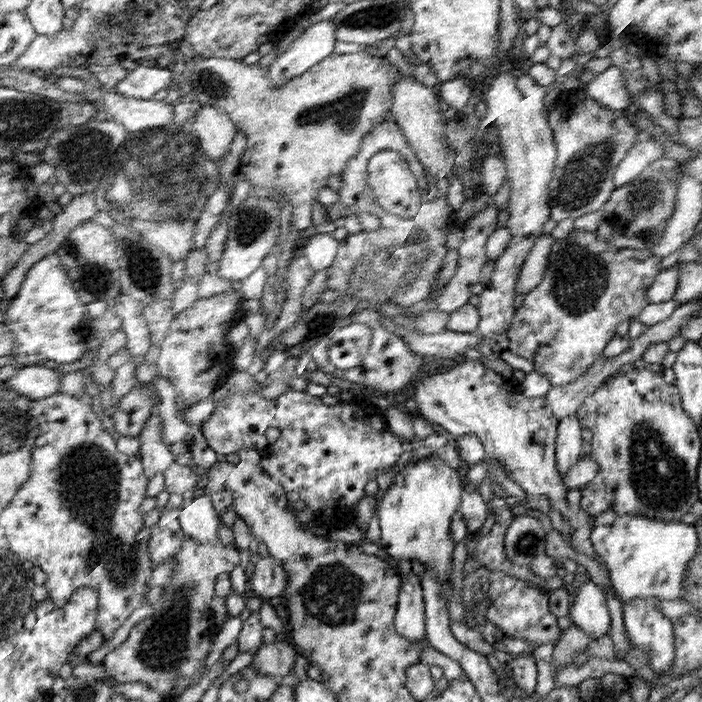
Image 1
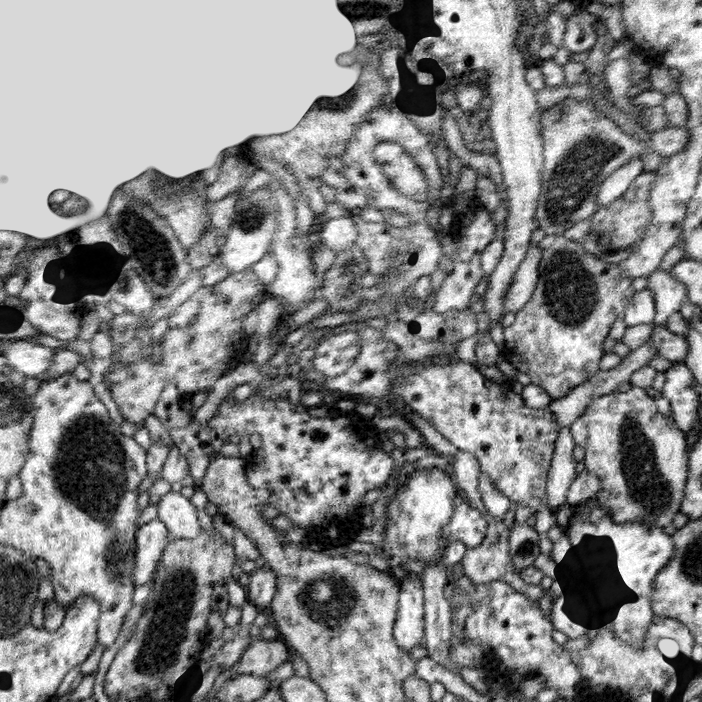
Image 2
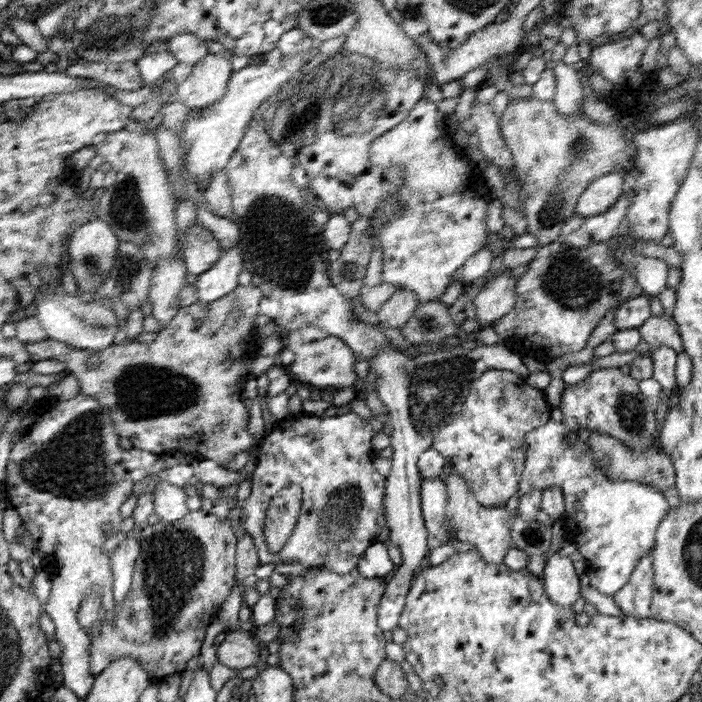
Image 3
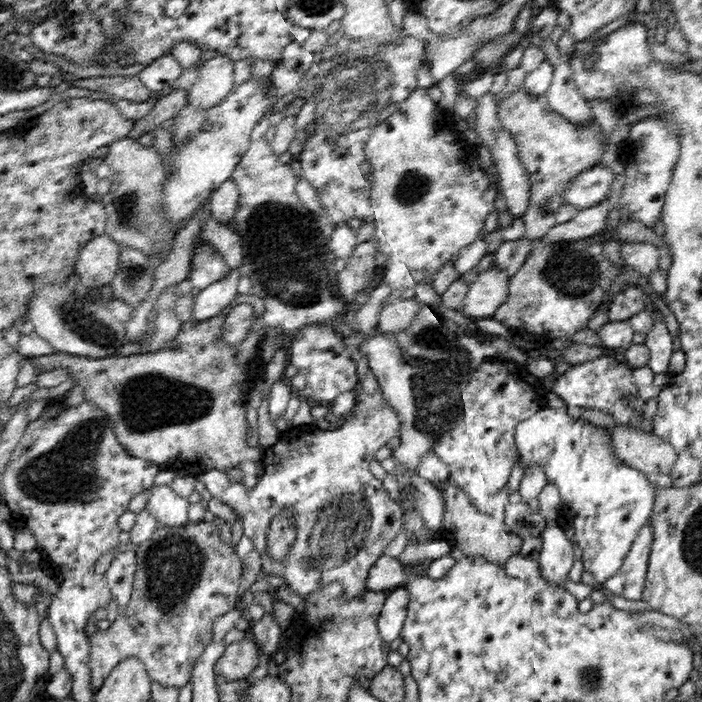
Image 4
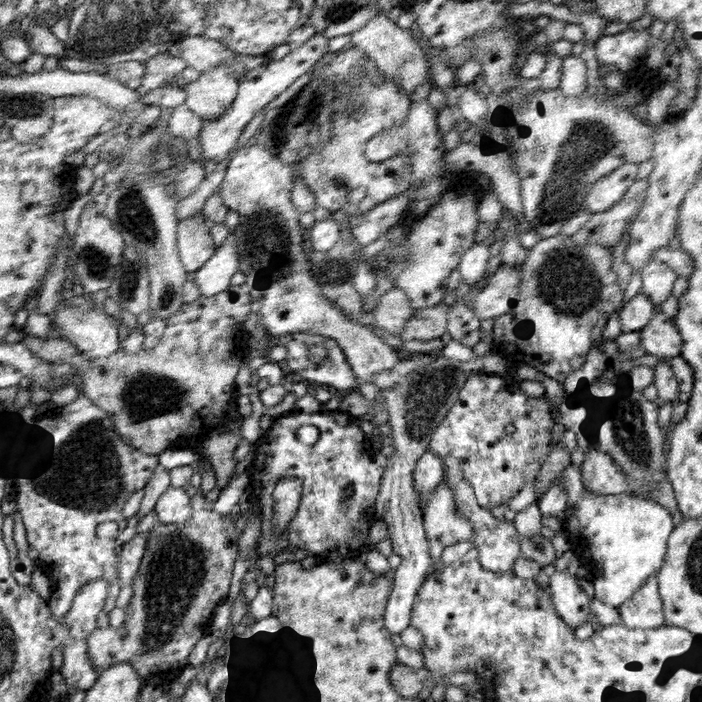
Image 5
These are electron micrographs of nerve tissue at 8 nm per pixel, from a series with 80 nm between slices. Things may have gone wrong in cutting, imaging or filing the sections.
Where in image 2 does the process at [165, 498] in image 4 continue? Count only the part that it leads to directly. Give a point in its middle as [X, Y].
[180, 516]

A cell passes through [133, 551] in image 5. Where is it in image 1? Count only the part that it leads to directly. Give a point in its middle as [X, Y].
[167, 536]

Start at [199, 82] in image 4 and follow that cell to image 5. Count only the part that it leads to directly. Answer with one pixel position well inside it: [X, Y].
[213, 93]

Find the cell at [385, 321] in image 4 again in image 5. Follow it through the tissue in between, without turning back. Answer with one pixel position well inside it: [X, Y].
[395, 309]

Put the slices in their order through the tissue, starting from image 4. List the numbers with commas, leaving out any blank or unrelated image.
4, 3, 5, 2, 1

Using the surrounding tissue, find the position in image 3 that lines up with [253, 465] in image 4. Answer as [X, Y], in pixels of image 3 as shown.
[249, 454]

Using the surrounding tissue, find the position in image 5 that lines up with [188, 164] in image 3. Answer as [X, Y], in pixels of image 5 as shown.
[190, 164]

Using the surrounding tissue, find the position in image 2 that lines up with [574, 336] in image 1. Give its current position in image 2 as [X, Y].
[566, 352]

